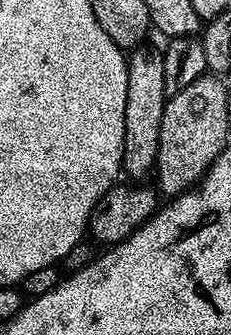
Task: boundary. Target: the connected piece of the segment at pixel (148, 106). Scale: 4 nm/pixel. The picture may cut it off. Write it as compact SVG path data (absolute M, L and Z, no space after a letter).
M139 46L127 56L127 101L125 102L125 134L123 135L123 167L132 181L139 182L142 176L150 177L159 153L159 135L163 107L167 105L165 91L165 66L163 53L157 47Z

